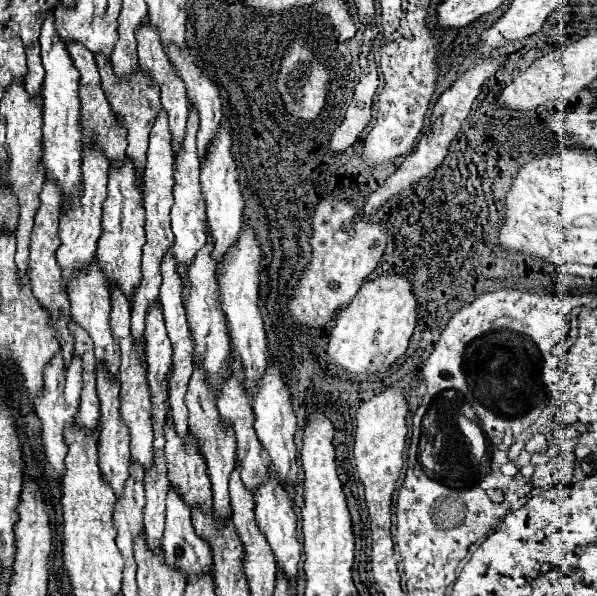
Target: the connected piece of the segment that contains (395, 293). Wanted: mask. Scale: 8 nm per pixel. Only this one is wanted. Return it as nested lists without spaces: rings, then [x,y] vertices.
[[[384,274],[374,280],[366,280],[354,300],[338,312],[328,344],[328,356],[334,360],[334,364],[348,372],[356,372],[358,376],[384,372],[406,352],[414,326],[416,296],[408,276]]]

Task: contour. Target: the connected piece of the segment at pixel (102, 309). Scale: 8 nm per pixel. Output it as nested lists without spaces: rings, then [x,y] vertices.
[[[96,260],[92,264],[88,264],[88,272],[84,272],[84,276],[78,276],[76,280],[72,280],[72,284],[68,284],[68,296],[70,296],[70,304],[72,304],[72,318],[90,334],[90,338],[94,340],[94,350],[96,350],[96,362],[108,364],[108,372],[112,376],[118,374],[118,366],[120,366],[120,346],[116,344],[112,330],[110,330],[110,284],[108,278],[104,276],[104,272],[100,272],[100,266],[96,264]]]

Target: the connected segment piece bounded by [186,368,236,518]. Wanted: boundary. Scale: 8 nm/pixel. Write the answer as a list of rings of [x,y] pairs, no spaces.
[[[194,368],[194,374],[188,384],[186,394],[186,406],[190,412],[190,432],[198,438],[202,456],[208,464],[208,476],[212,480],[212,494],[214,494],[214,512],[218,518],[230,516],[230,496],[228,496],[228,478],[234,466],[234,452],[236,452],[236,440],[228,428],[220,428],[220,412],[216,412],[216,396],[208,396],[208,384],[204,384],[204,372],[200,368]]]

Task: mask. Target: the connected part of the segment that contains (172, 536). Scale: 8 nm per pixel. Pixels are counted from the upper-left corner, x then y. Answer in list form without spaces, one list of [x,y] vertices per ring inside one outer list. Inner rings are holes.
[[[176,488],[168,490],[166,504],[166,530],[162,538],[166,562],[178,566],[184,574],[208,572],[212,568],[212,550],[208,548],[208,540],[196,536],[190,506],[180,498]]]

